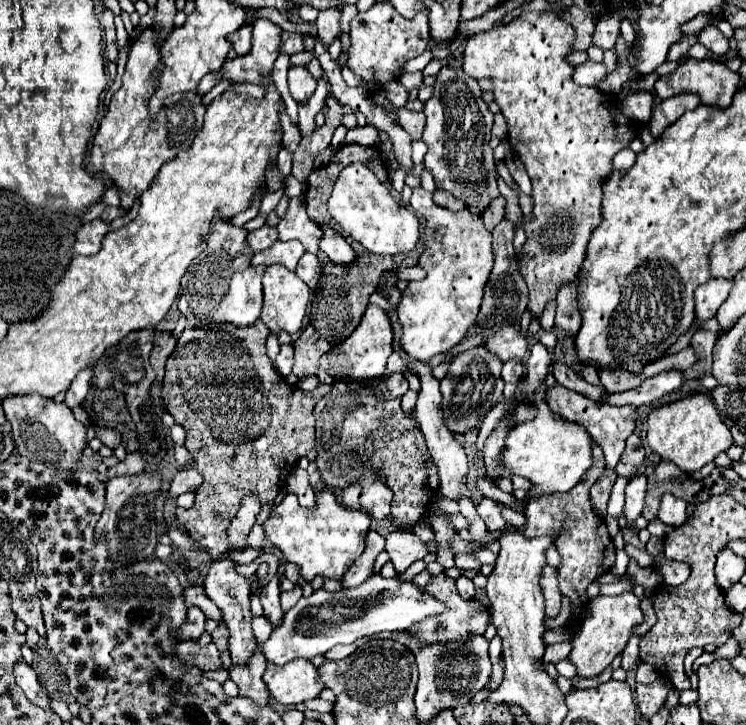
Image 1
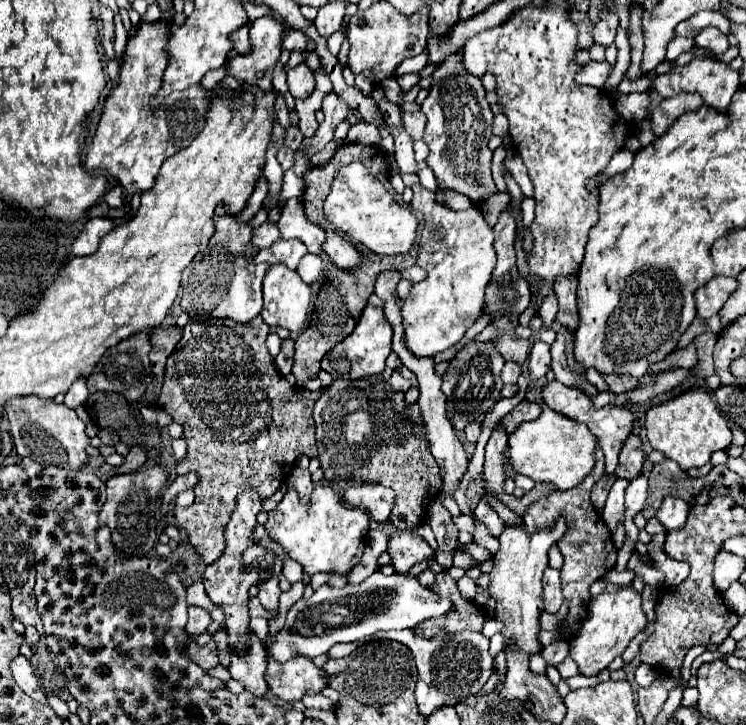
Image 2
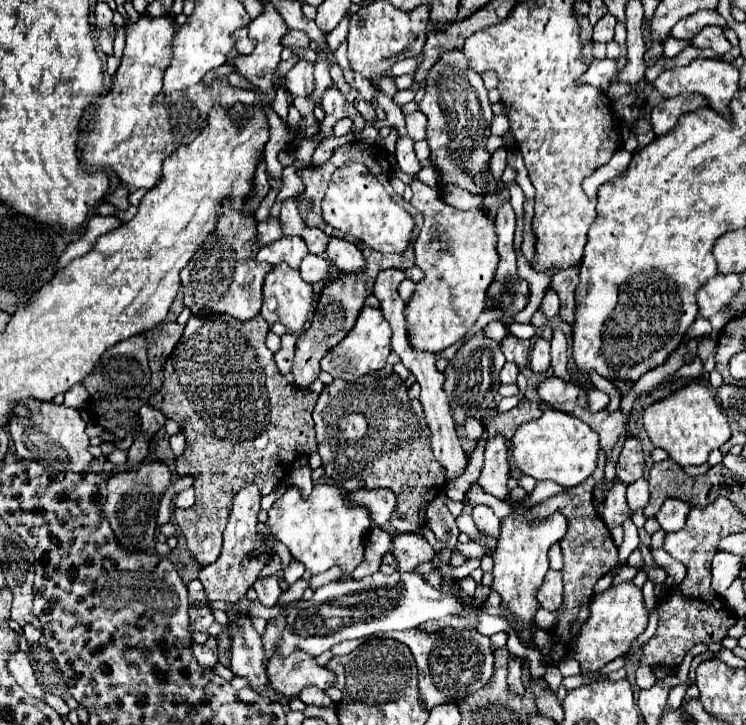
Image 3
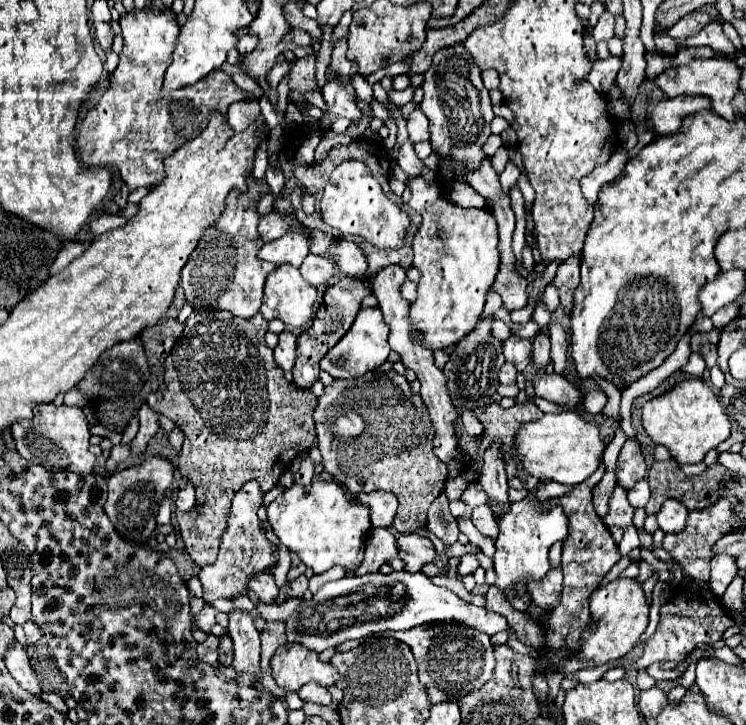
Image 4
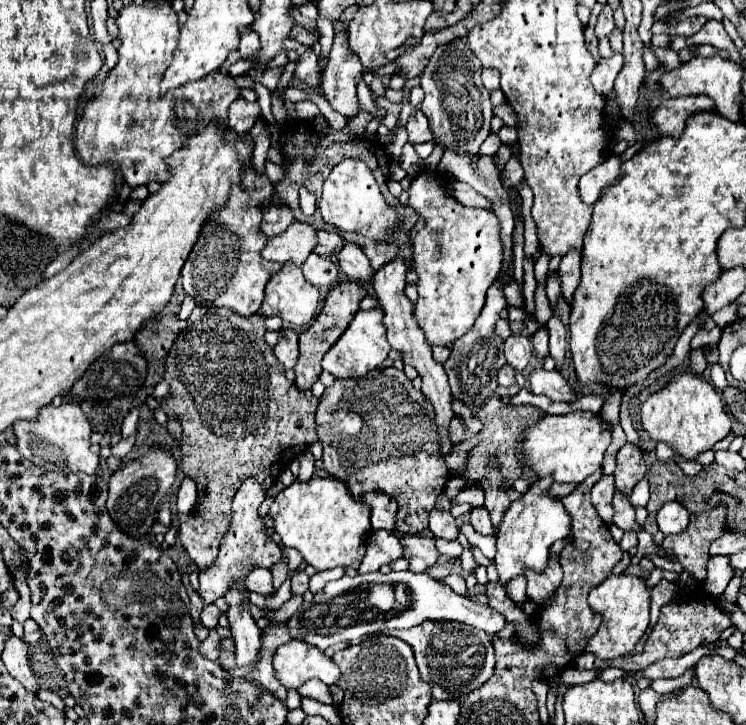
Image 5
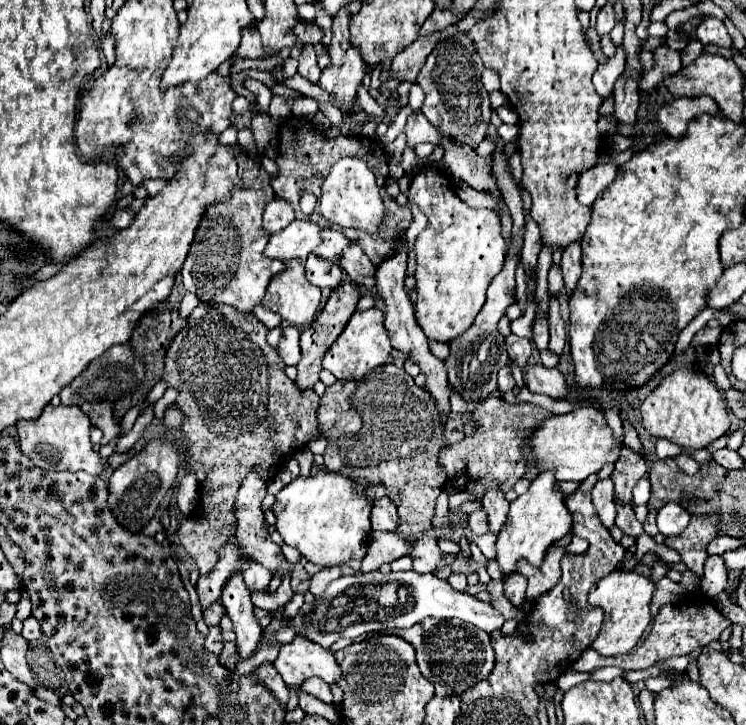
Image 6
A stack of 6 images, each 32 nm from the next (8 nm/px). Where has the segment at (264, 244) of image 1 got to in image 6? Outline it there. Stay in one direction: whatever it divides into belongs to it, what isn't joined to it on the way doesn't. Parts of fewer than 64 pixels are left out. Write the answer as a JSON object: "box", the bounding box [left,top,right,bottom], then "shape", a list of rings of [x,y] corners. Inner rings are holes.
{"box":[264,196,294,234],"shape":[[[276,196],[264,208],[264,228],[268,228],[270,234],[288,226],[292,220],[294,220],[294,206],[284,198]]]}

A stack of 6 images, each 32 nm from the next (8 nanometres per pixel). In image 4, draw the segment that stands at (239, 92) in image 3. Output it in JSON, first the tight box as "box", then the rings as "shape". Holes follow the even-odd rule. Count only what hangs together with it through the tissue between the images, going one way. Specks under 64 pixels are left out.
{"box":[76,2,248,190],"shape":[[[150,2],[144,8],[134,6],[120,16],[120,30],[124,38],[120,64],[110,74],[108,88],[102,90],[100,100],[80,122],[76,146],[86,166],[116,166],[128,188],[136,190],[140,186],[160,184],[166,178],[164,158],[192,140],[192,136],[198,136],[208,126],[212,112],[224,116],[232,102],[248,100],[248,96],[228,74],[222,76],[216,74],[217,71],[194,86],[174,90],[174,98],[160,96],[162,76],[172,58],[180,30],[176,14],[170,8],[154,12]]]}

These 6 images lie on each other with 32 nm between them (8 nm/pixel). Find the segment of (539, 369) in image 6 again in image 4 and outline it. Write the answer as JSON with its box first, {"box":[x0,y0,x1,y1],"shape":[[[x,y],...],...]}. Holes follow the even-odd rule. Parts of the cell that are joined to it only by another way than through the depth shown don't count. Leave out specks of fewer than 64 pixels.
{"box":[532,370,580,408],"shape":[[[540,370],[532,378],[532,384],[534,384],[534,394],[536,396],[542,396],[542,398],[546,398],[550,402],[556,402],[556,404],[562,404],[566,408],[574,408],[580,402],[578,390],[566,378],[562,378],[556,372],[548,374],[548,372]]]}

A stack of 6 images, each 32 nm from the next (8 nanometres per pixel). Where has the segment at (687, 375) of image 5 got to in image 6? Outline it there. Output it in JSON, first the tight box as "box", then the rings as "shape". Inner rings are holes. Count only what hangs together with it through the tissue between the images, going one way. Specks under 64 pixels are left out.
{"box":[640,364,730,450],"shape":[[[698,364],[682,366],[680,370],[662,378],[662,382],[642,402],[640,410],[642,424],[652,436],[664,436],[688,450],[708,446],[712,440],[724,436],[730,428],[726,400]]]}

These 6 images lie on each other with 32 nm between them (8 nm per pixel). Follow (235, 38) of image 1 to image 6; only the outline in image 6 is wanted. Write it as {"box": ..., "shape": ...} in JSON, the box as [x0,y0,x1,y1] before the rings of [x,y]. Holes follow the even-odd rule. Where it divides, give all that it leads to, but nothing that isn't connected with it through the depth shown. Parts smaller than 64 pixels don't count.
{"box":[240,26,268,58],"shape":[[[248,26],[242,32],[240,58],[268,58],[266,50],[262,46],[262,40],[260,40],[260,32],[254,26]]]}

